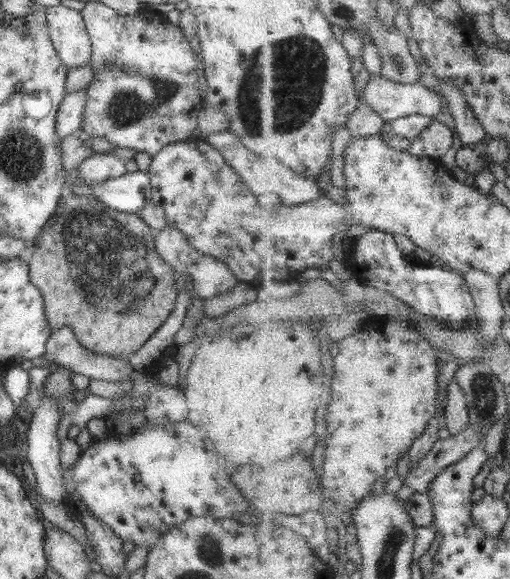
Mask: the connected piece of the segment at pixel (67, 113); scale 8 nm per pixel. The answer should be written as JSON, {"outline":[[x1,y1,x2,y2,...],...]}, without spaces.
{"outline":[[86,88,64,95,56,115,56,134,60,139,79,131,86,100]]}

